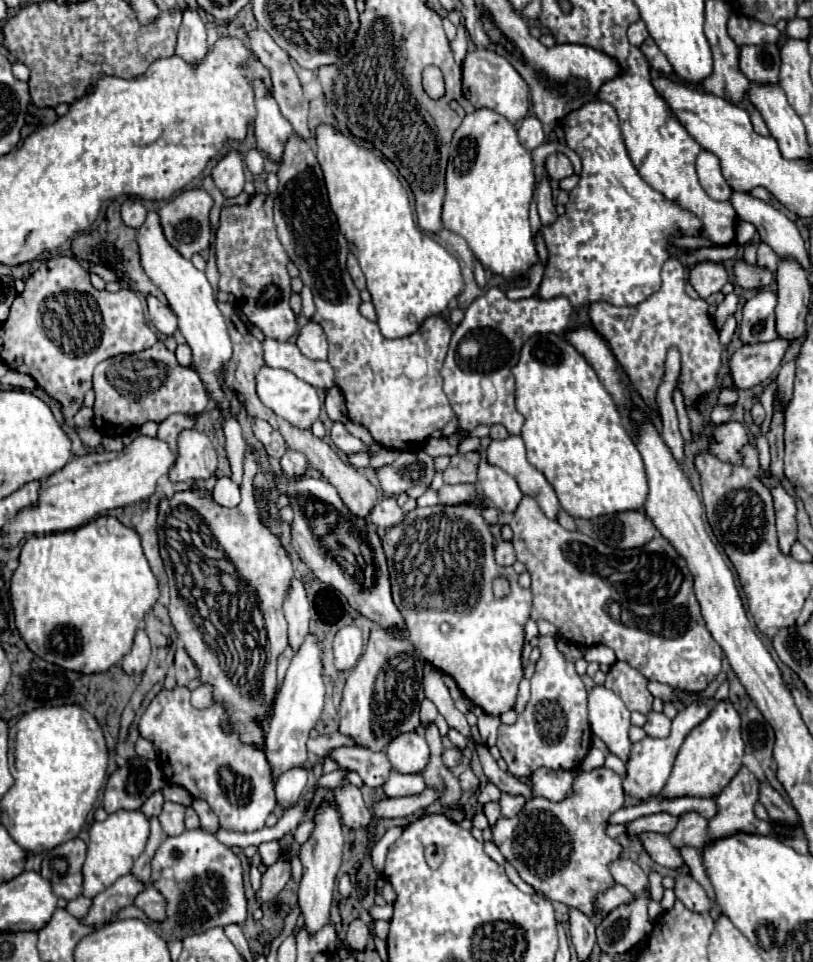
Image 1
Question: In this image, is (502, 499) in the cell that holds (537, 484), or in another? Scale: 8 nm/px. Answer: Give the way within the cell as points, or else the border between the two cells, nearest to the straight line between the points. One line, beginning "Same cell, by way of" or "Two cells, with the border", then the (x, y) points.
Two cells, with the border (484, 453), (488, 464), (498, 466), (498, 468), (510, 474), (525, 495)

